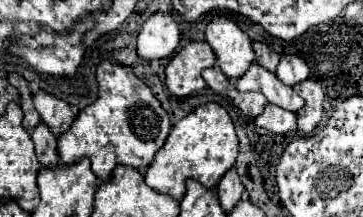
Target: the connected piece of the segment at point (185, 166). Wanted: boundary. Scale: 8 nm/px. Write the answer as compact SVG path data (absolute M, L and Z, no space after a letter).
M215 102L203 104L171 128L169 138L165 140L161 152L155 156L153 164L147 170L145 182L147 186L155 188L161 194L173 196L175 200L183 198L187 178L193 178L205 188L213 190L223 178L223 174L233 168L237 160L237 150L239 140L227 110Z

